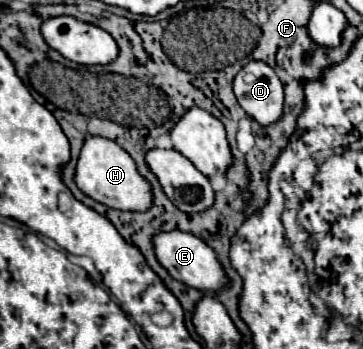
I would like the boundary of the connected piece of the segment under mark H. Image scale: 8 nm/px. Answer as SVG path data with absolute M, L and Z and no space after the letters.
M87 138L81 150L81 158L77 162L77 174L75 174L77 186L91 196L93 200L117 208L117 210L129 210L129 212L145 212L153 206L153 186L147 178L143 178L137 170L135 160L129 152L125 152L117 142L107 138Z

